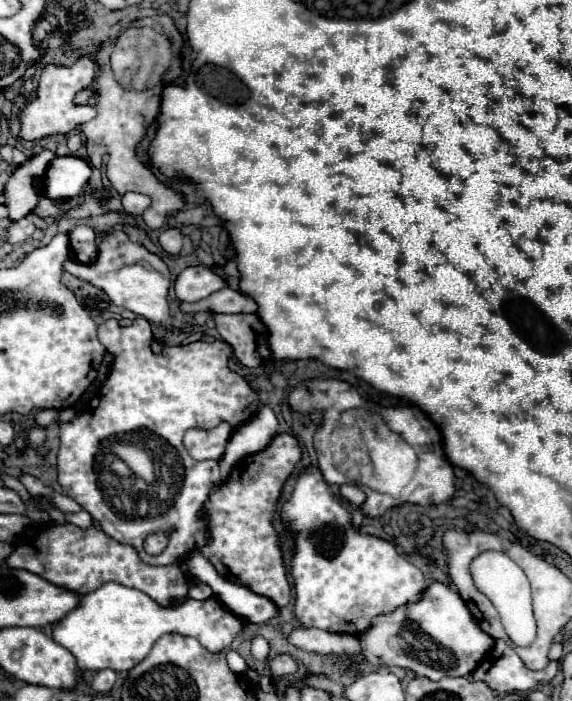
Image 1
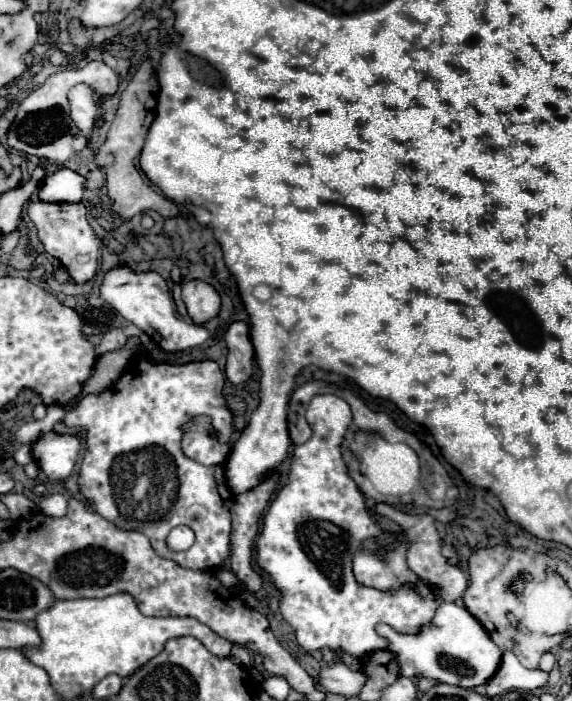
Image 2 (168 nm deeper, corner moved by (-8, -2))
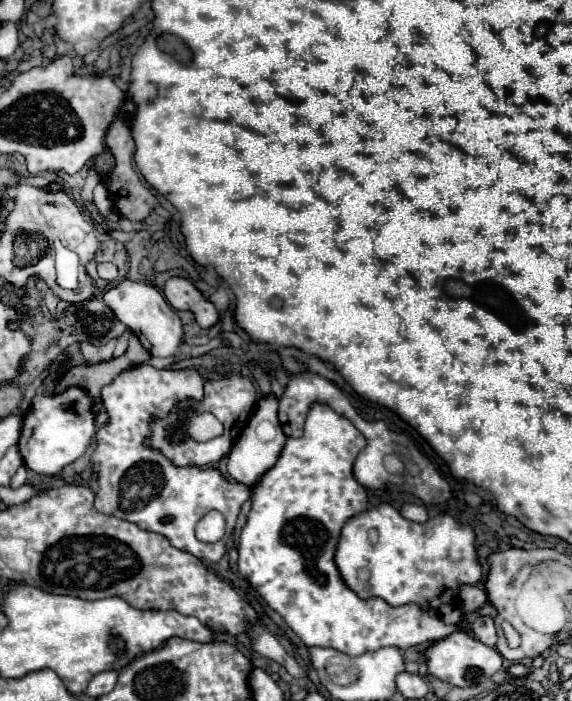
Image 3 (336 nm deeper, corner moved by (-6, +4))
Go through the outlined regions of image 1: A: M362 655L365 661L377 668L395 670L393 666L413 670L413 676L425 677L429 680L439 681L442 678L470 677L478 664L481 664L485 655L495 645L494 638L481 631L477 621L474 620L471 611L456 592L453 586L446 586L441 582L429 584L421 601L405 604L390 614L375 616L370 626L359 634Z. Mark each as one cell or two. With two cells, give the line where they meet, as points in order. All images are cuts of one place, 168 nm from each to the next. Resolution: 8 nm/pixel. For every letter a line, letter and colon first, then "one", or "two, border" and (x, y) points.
A: one

